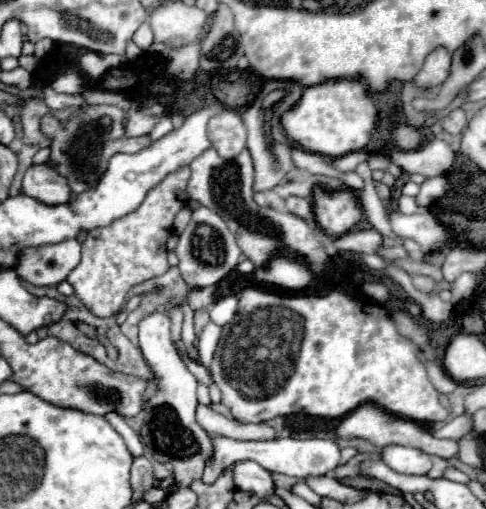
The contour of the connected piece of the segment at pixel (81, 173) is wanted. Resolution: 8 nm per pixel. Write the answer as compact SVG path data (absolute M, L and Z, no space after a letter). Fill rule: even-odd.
M116 106L78 108L70 116L66 128L60 128L58 120L52 116L42 118L42 130L52 138L52 144L50 144L52 156L50 156L48 164L52 164L62 176L68 178L72 196L76 196L82 190L88 190L90 182L98 182L98 178L106 170L112 154L142 148L142 136L124 138L124 124L126 124L126 112Z

